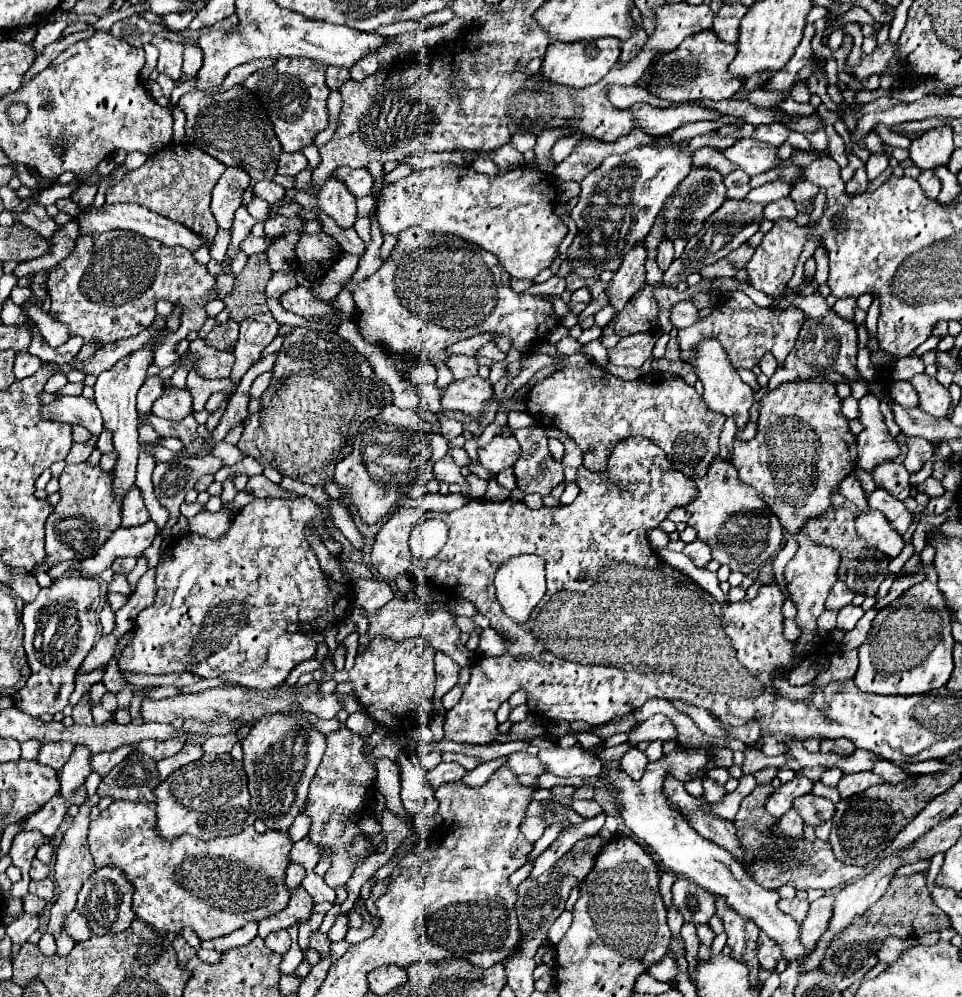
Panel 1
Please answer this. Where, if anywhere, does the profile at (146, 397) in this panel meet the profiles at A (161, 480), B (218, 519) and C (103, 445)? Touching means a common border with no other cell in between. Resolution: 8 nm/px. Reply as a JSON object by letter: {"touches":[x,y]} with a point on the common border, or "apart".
{"A":"apart","B":"apart","C":"apart"}

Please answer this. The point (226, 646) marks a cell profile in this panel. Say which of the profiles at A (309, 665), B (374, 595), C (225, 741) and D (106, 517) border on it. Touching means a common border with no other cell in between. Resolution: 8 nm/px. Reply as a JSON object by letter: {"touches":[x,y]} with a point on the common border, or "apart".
{"A":{"touches":[294,666]},"B":{"touches":[353,593]},"C":"apart","D":"apart"}

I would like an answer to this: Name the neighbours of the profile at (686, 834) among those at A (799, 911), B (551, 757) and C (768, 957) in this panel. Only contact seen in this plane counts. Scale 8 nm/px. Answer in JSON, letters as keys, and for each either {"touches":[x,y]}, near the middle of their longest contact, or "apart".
{"A":{"touches":[786,913]},"B":{"touches":[600,770]},"C":{"touches":[776,941]}}

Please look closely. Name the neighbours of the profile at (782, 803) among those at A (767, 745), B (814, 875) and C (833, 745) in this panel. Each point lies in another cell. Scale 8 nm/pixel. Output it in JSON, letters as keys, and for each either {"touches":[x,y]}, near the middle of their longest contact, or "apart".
{"A":"apart","B":{"touches":[766,810]},"C":"apart"}

